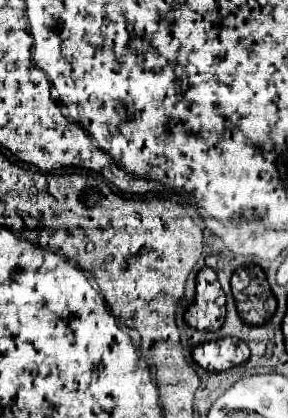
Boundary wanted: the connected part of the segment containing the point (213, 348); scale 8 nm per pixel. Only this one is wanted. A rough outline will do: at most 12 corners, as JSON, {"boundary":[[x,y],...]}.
{"boundary":[[232,336],[196,344],[192,358],[210,372],[244,364],[248,344]]}

